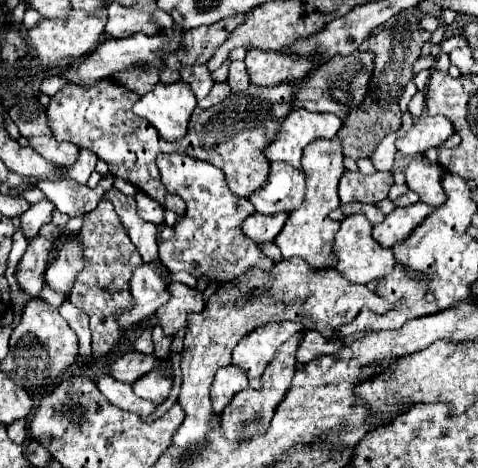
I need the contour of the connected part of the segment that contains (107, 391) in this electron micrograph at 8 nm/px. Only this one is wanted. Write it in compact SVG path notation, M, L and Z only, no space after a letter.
M102 376L98 380L98 388L114 406L120 406L120 410L128 410L128 412L134 412L134 414L140 414L140 416L150 416L156 410L154 402L138 398L132 392L130 384L118 382L112 376Z

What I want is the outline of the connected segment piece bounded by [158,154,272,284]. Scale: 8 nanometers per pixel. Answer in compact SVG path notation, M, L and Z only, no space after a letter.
M182 154L158 156L158 168L162 184L171 194L186 200L186 214L174 226L174 238L160 242L160 260L170 272L186 270L196 278L208 276L212 282L234 282L252 266L264 270L272 268L272 260L266 258L256 242L242 232L242 222L254 212L248 198L236 198L224 180L224 172L208 162L200 162Z

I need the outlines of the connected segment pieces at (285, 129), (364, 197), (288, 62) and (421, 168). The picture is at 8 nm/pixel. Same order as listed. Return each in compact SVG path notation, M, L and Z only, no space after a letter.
M292 110L276 138L264 148L264 156L270 162L286 162L296 170L302 170L300 158L302 150L316 138L334 138L336 132L342 128L342 120L328 112L308 112L308 110Z
M344 172L340 180L340 202L378 204L380 200L388 198L392 184L392 172L376 172L372 176L364 176L360 172Z
M248 50L244 62L248 66L250 82L258 86L278 86L280 82L302 80L310 68L314 68L310 60L292 58L272 50Z
M416 156L406 168L406 184L412 188L424 204L442 206L446 202L446 194L442 190L442 174L444 170L438 164L432 164L424 156Z

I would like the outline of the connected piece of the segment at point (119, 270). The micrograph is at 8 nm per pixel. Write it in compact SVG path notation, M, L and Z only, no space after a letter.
M100 202L90 214L84 216L84 224L78 238L82 240L84 270L76 276L68 300L88 314L94 358L102 360L108 354L112 354L116 346L124 340L124 330L120 330L120 324L116 322L114 316L120 314L120 310L132 308L130 278L132 272L142 264L142 258L134 244L130 242L110 202Z

